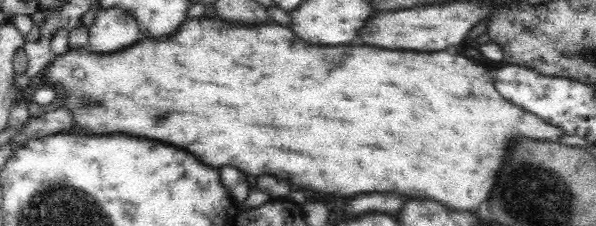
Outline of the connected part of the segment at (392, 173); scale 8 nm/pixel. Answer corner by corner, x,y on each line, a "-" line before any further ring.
205,16
193,18
186,17
186,20
182,20
180,26
178,26
170,36
162,36
162,38
144,38
144,40
140,38
140,42
132,43
132,46
122,47
122,50
100,53
98,51
90,51
87,47
82,49
69,48
66,52
59,55
56,51
55,57
45,64
46,68
42,68
39,82
41,82
44,87
50,87
54,90
58,90
58,86
62,88
63,99
61,106
63,105
63,108
71,114
74,128
80,130
80,134
83,135
116,134
116,132
122,134
122,132
126,132
126,134
132,134
132,136
136,137
146,136
146,138
154,138
154,140
160,140
160,142
170,142
170,144
176,144
176,146
180,146
180,148
186,148
186,150
190,150
194,156
202,158
202,162
206,162
208,166
226,166
226,164
232,164
232,166
244,170
244,174
252,174
252,176
262,176
262,174
266,174
266,176
272,176
272,178
276,178
276,180
282,178
284,182
294,184
294,186
298,186
300,190
326,192
326,194
338,194
338,196
354,196
354,194
362,194
362,192
364,192
364,194
366,194
366,192
378,192
378,188
380,188
380,192
398,192
398,194
406,194
406,196
412,198
412,200
424,201
424,198
428,198
428,200
440,202
440,204
444,204
444,206
448,206
448,208
454,208
454,210
464,210
464,208
466,208
466,210
476,210
476,206
478,206
482,200
488,198
488,190
490,190
492,184
496,182
496,170
498,170
498,166
502,164
502,154
504,154
504,150
507,150
506,146
509,145
509,142
512,139
515,139
516,137
532,137
532,139
550,140
552,136
562,135
555,126
546,124
546,121
536,117
535,114
516,106
512,101
507,101
505,98
502,98
502,95
493,85
492,76
494,74
494,68
482,68
485,63
481,60
472,60
474,56
454,56
454,54
450,54
450,52
446,52
446,50
442,50
442,52
432,52
432,54
430,54
430,52
408,52
408,50
378,50
378,48
374,48
374,46
358,46
357,43
355,44
356,46
316,46
308,44
307,42
296,38
294,33
288,27
283,27
272,21
249,26
240,23
234,24
222,20
218,16
214,18
206,18

